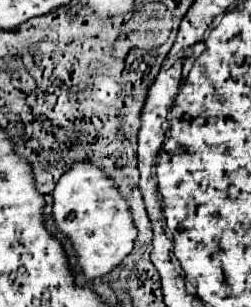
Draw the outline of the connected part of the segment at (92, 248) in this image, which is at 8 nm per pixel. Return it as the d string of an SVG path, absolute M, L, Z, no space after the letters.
M77 164L65 172L53 190L53 212L51 218L77 254L77 262L87 280L109 274L131 250L137 238L129 204L119 196L117 188L109 178L93 164Z

